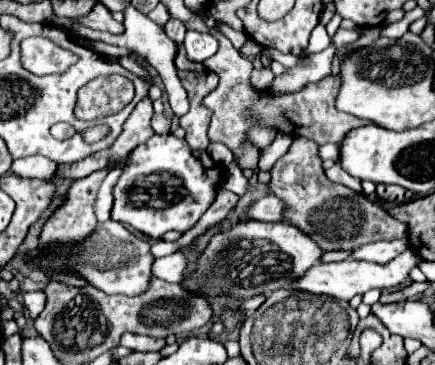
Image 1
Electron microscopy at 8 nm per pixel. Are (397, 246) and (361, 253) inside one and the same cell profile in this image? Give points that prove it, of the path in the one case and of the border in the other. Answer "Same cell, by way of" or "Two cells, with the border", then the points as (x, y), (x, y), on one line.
Same cell, by way of (379, 247)

